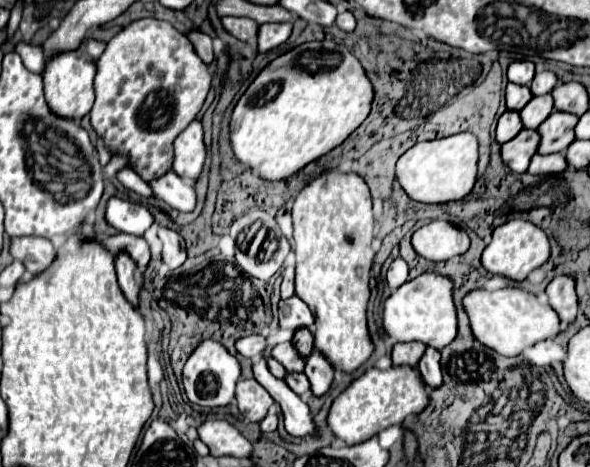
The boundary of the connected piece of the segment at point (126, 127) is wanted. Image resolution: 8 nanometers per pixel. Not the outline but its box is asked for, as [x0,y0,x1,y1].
[89,18,211,182]

